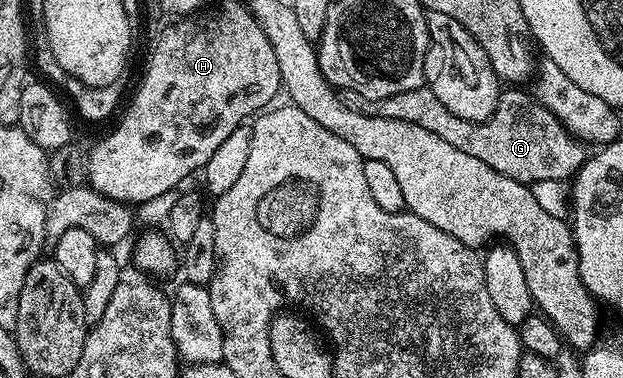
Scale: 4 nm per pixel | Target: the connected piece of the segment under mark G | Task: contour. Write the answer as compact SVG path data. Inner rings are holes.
M428 85L411 89L407 93L395 93L391 97L374 99L371 113L380 119L398 119L423 125L431 129L435 137L443 137L447 145L487 161L491 169L511 177L515 181L532 185L539 181L559 179L569 181L576 176L587 158L586 144L574 139L569 130L559 122L555 113L551 113L537 98L521 89L502 90L495 113L486 123L472 123L463 117L455 117Z

